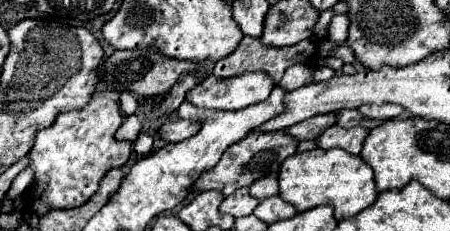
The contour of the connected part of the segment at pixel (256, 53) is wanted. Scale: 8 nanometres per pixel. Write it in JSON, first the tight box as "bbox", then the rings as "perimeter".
{"bbox":[213,37,317,83],"perimeter":[[[243,37],[237,49],[215,63],[213,75],[215,77],[237,77],[247,71],[263,71],[267,73],[273,83],[279,83],[285,69],[293,63],[307,63],[315,57],[317,43],[313,41],[301,41],[297,45],[289,47],[265,47],[259,39]]]}

